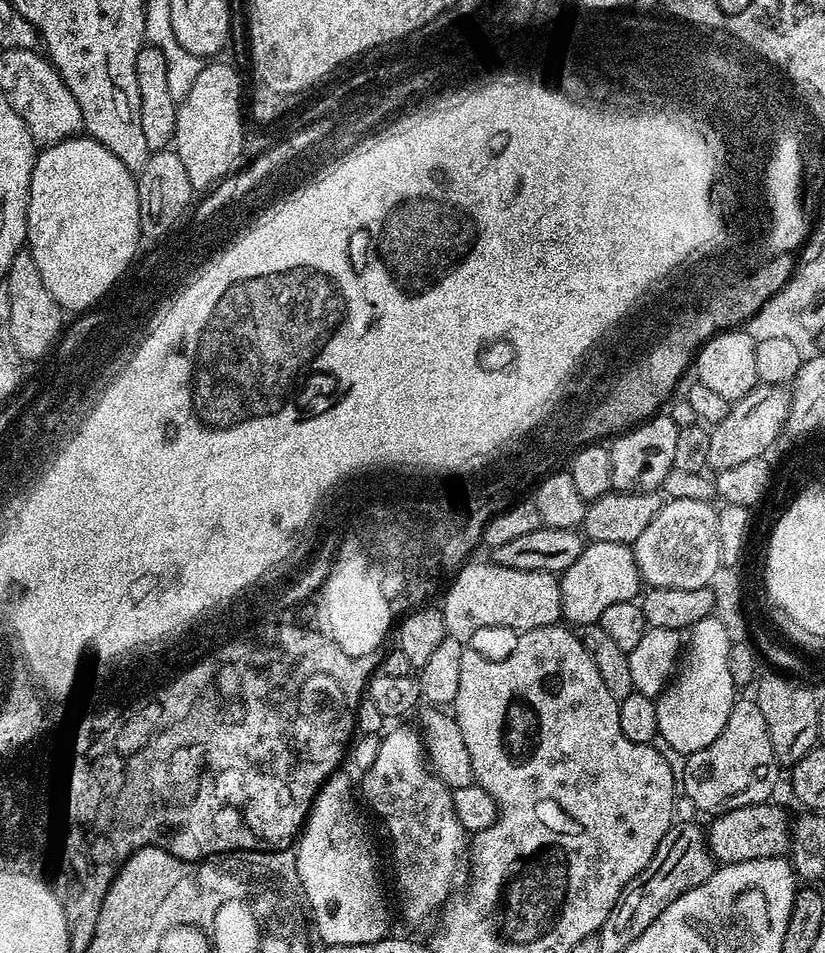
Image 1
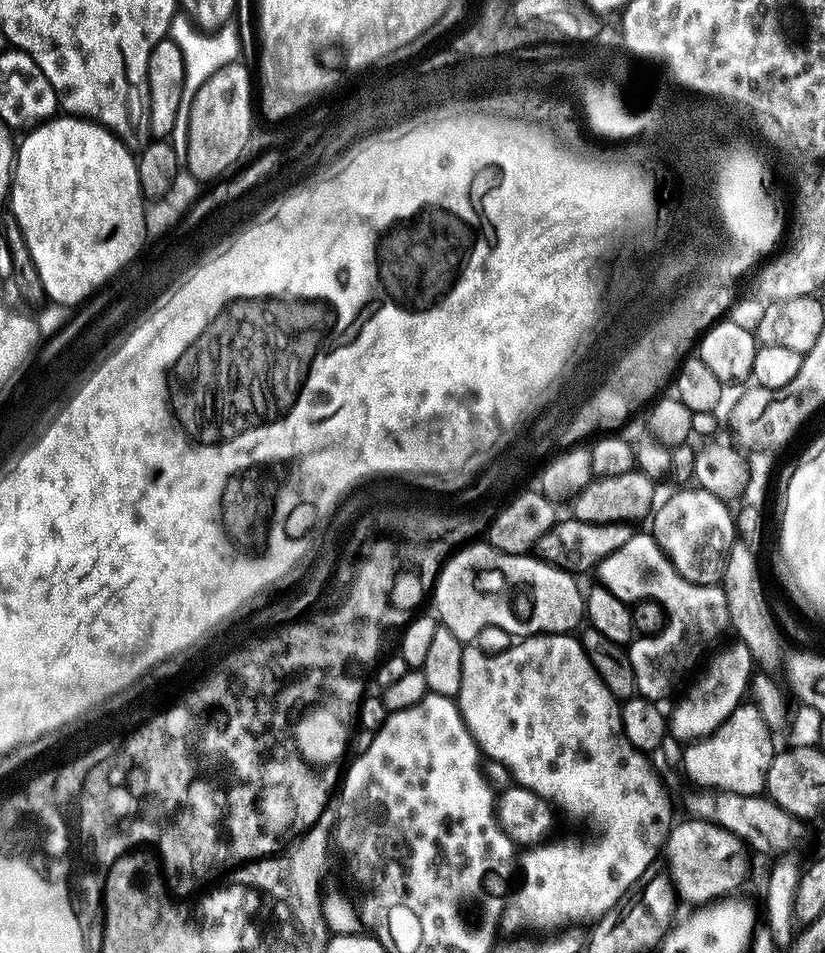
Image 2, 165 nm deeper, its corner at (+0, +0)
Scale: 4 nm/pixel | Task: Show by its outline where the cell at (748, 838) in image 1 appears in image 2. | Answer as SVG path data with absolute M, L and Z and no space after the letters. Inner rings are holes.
M684 818L684 821L673 823L672 831L668 834L668 842L662 849L663 859L668 859L667 875L672 881L672 887L681 901L688 906L703 906L713 900L733 895L736 888L743 882L748 874L748 848L741 837L735 836L730 830L726 830L717 824L711 824L705 820L693 820Z

